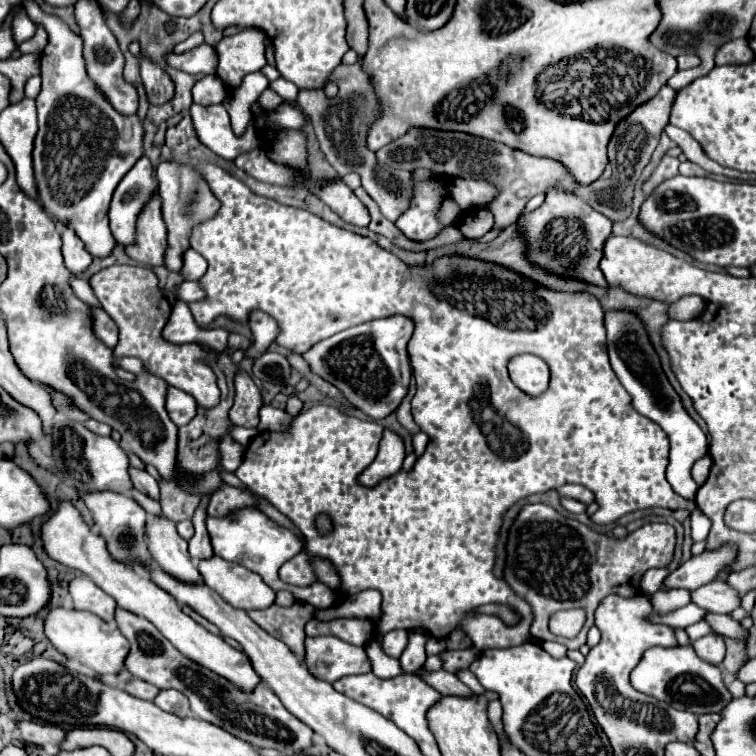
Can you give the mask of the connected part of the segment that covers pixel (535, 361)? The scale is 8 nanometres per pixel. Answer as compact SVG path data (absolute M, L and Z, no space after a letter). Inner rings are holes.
M520 354L508 362L512 382L526 394L538 396L548 388L550 370L544 360L532 354Z

